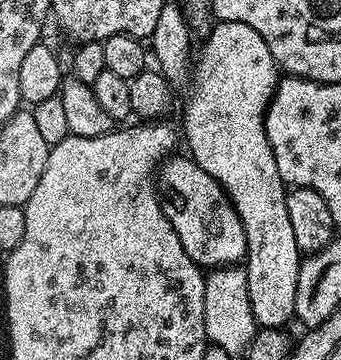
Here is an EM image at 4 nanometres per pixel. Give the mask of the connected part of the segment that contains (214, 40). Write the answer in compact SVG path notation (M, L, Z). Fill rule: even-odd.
M217 21L204 41L205 46L193 65L193 82L189 85L189 98L185 101L183 141L189 144L188 156L199 163L199 167L203 167L211 179L224 187L243 223L243 231L247 235L243 268L247 275L249 296L254 298L251 311L257 317L258 326L262 329L279 329L288 326L288 321L292 322L295 317L295 303L291 299L299 283L303 256L297 249L295 231L287 215L287 186L279 175L279 167L275 167L275 155L265 130L265 113L277 89L279 70L271 51L267 51L267 43L263 43L263 35L259 35L259 31L251 31L251 27L243 23Z

